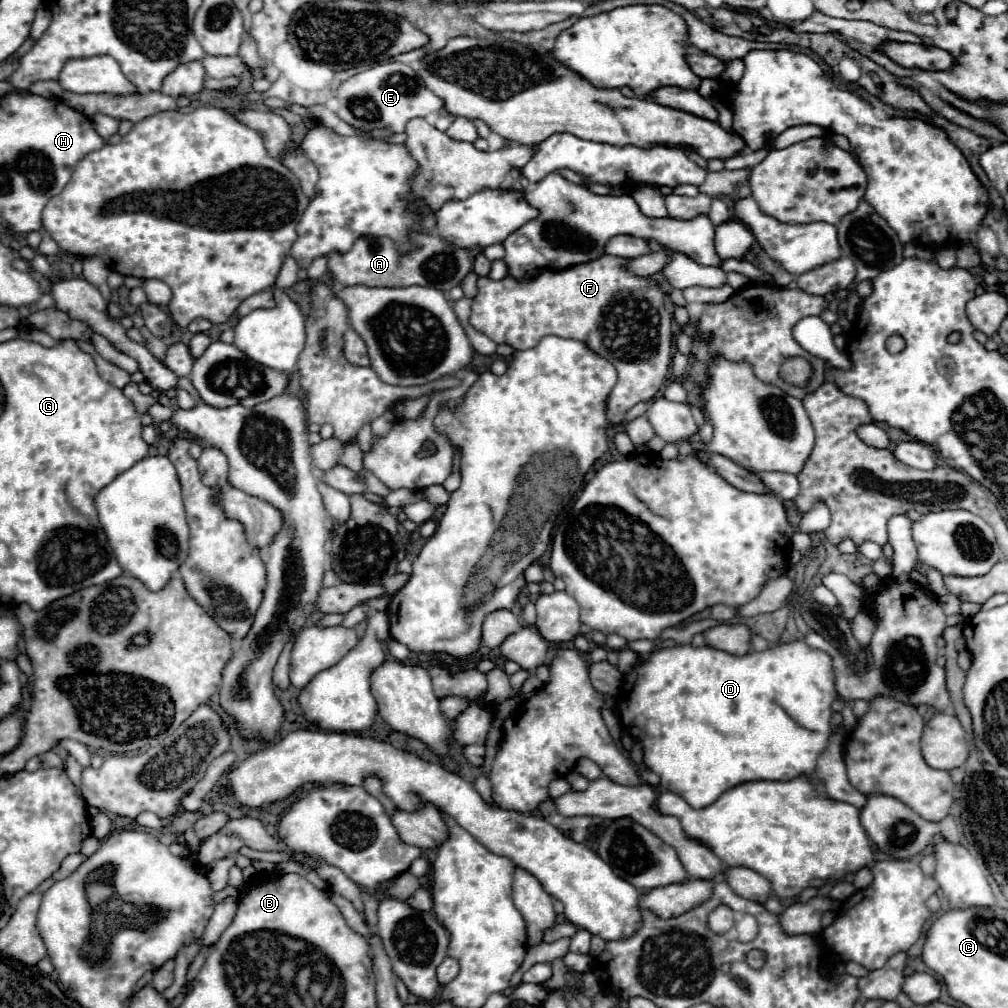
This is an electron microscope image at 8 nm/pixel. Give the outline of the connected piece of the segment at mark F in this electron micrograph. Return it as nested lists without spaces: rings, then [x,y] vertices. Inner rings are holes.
[[[602,255],[596,261],[568,267],[564,271],[544,271],[530,281],[514,281],[512,277],[492,281],[490,277],[478,277],[478,295],[472,299],[470,325],[490,337],[496,345],[510,345],[514,351],[534,347],[546,335],[558,335],[586,343],[588,349],[608,359],[618,371],[618,383],[606,401],[606,417],[610,425],[620,425],[624,413],[632,405],[656,397],[672,363],[672,315],[664,307],[666,293],[652,277],[628,273],[626,265],[628,259]]]

